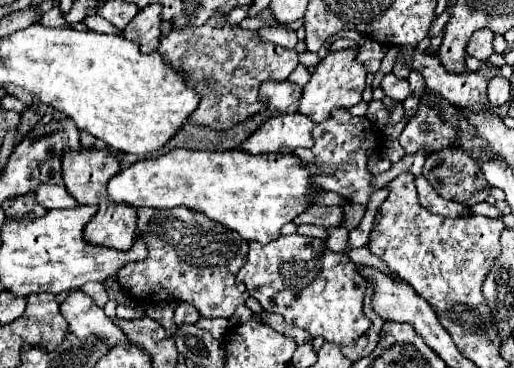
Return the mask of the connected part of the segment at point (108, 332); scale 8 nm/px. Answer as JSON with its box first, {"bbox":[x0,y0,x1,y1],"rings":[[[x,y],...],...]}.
{"bbox":[61,290,129,348],"rings":[[[73,290],[67,294],[67,298],[61,302],[61,314],[69,324],[69,330],[77,338],[87,336],[99,336],[103,338],[111,348],[117,344],[129,344],[127,336],[103,314],[103,308],[99,308],[85,292]]]}

